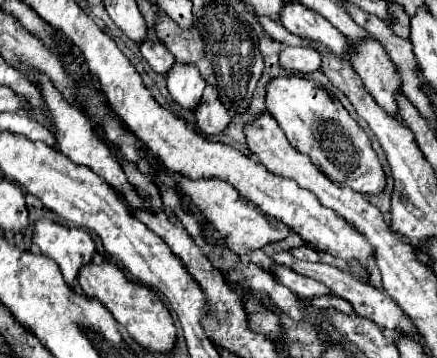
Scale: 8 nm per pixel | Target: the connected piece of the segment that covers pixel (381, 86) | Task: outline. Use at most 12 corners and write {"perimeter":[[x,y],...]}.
{"perimeter":[[353,41],[351,65],[367,91],[405,125],[401,75],[377,41]]}

